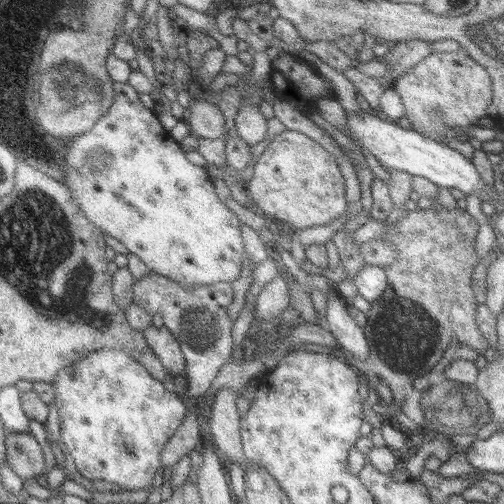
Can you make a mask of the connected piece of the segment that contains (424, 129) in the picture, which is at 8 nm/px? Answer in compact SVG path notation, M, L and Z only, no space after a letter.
M463 51L429 54L406 70L391 88L400 98L410 128L439 143L445 138L458 138L455 128L473 125L486 113L492 99L488 72Z

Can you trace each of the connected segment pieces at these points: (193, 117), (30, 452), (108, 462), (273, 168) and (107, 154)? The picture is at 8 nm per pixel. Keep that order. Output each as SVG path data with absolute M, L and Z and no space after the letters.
M205 100L193 101L187 112L185 124L193 138L217 138L224 134L225 119L215 105Z
M7 432L5 462L21 480L33 479L43 470L41 447L29 432Z
M102 348L85 354L67 369L60 370L50 383L53 401L59 417L60 438L66 454L71 456L76 471L89 482L105 480L123 490L145 496L151 491L151 480L160 466L159 453L175 429L186 417L187 409L172 392L163 388L141 363L124 351Z
M284 130L267 142L243 187L259 215L275 219L289 230L323 226L346 212L344 179L335 159L304 134L291 130Z
M126 82L113 83L113 100L105 114L97 119L97 126L91 128L91 132L87 131L78 134L73 140L67 140L69 146L63 154L63 184L69 188L77 208L81 210L81 214L97 228L101 234L105 234L119 242L128 254L133 254L147 268L150 273L157 274L161 278L165 278L169 282L177 282L183 288L197 288L197 286L209 286L217 282L231 283L241 272L241 260L243 260L243 241L241 241L241 231L239 231L240 222L235 214L227 209L224 203L213 191L212 181L207 175L207 169L193 165L187 159L179 142L175 141L166 130L159 124L156 118L156 111L147 109L137 97L137 91L133 90Z

